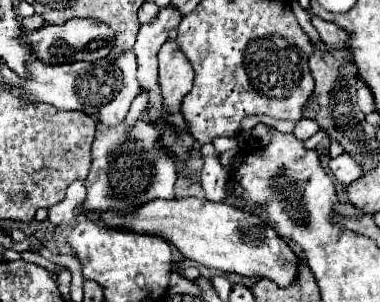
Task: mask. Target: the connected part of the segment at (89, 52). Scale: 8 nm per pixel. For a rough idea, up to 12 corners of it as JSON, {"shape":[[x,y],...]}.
{"shape":[[93,19],[45,23],[25,45],[45,65],[97,61],[113,29]]}

